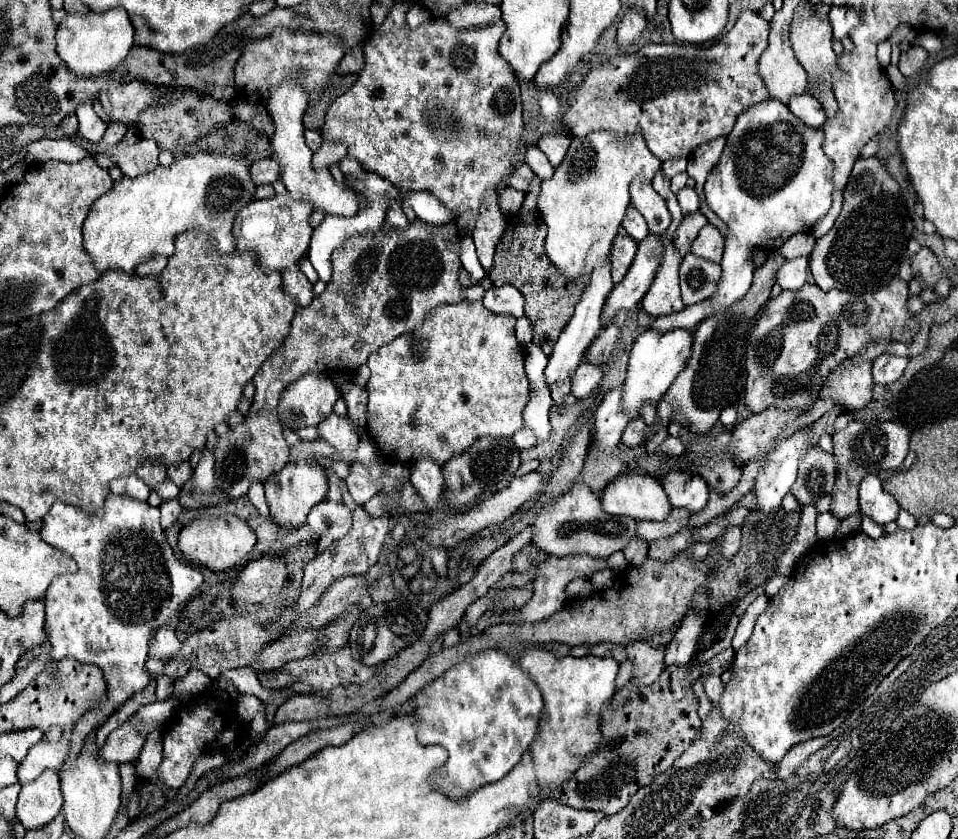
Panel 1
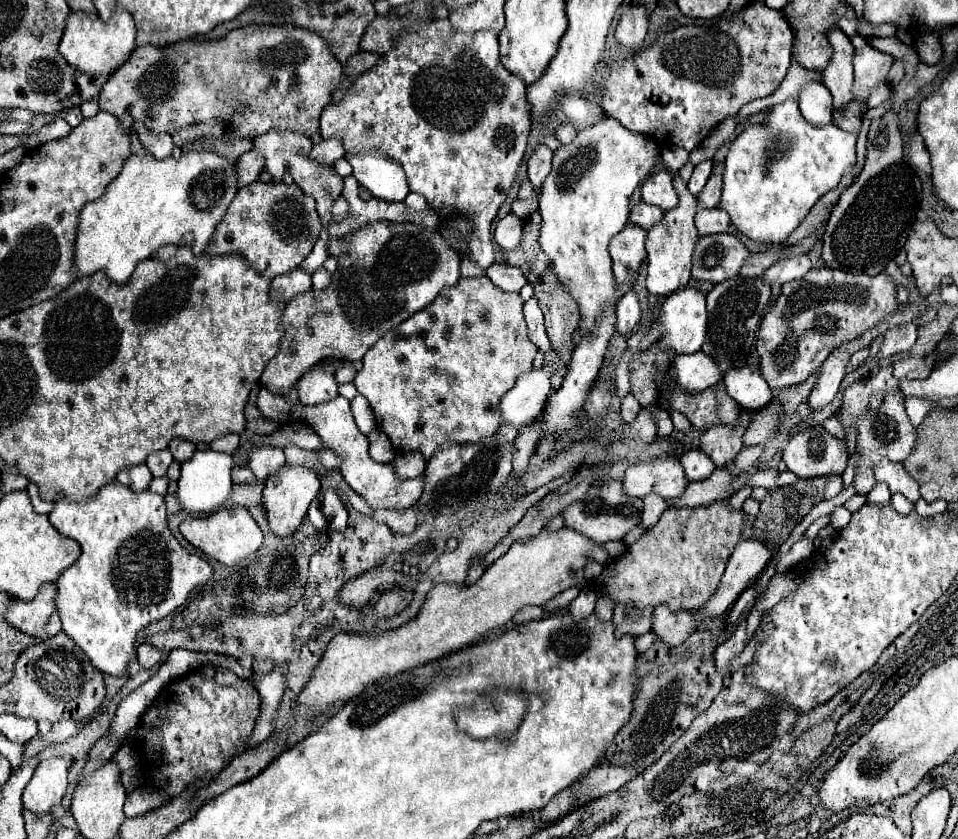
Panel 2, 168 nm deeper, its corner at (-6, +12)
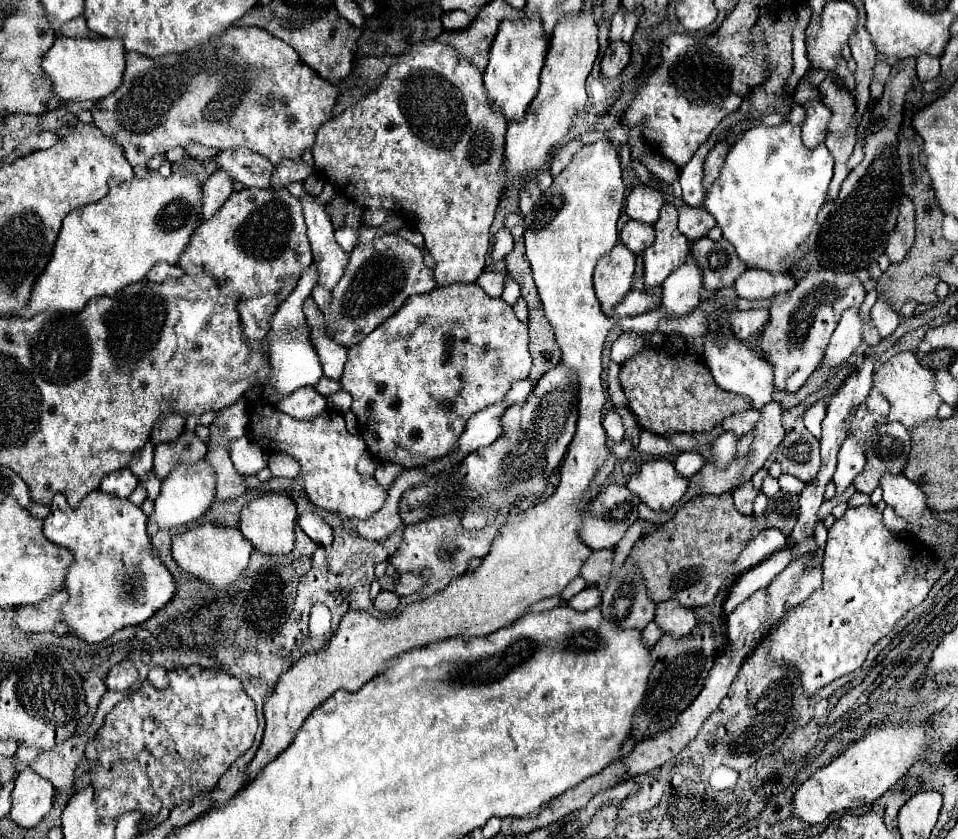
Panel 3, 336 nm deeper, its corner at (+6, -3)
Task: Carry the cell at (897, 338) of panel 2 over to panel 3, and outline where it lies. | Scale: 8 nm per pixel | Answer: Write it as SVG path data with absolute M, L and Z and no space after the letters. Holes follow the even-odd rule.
M879 298L879 300L875 302L873 310L871 310L871 320L873 320L875 328L879 330L881 340L885 340L885 338L889 338L889 336L895 332L895 328L899 326L899 320L901 320L901 318L887 306L885 298Z

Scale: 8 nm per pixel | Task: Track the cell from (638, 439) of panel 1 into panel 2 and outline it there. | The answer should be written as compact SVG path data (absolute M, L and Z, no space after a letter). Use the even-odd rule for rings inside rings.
M625 395L621 399L621 417L623 417L623 421L631 423L637 417L639 411L641 411L641 405L639 405L639 401L633 395Z

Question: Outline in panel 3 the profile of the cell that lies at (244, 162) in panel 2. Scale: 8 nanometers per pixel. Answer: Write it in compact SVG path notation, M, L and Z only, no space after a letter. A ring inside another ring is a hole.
M217 170L211 178L203 184L203 220L211 218L223 202L233 194L233 180L227 172Z

